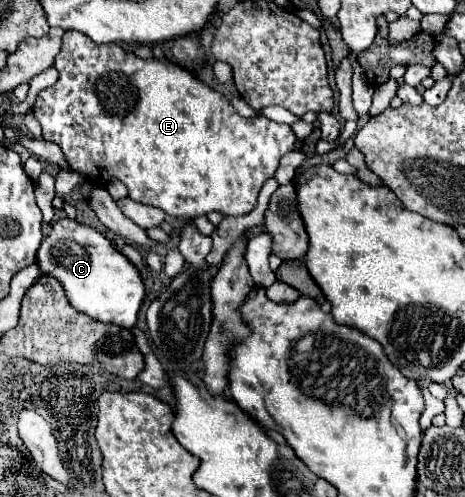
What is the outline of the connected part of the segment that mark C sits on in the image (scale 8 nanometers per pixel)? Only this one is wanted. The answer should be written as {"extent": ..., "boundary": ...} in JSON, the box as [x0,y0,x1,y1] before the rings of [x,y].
{"extent":[37,218,145,328],"boundary":[[[69,218],[57,220],[37,250],[37,264],[41,274],[49,274],[61,282],[75,310],[105,324],[117,324],[121,328],[135,326],[145,298],[143,280],[139,270],[97,230]]]}

